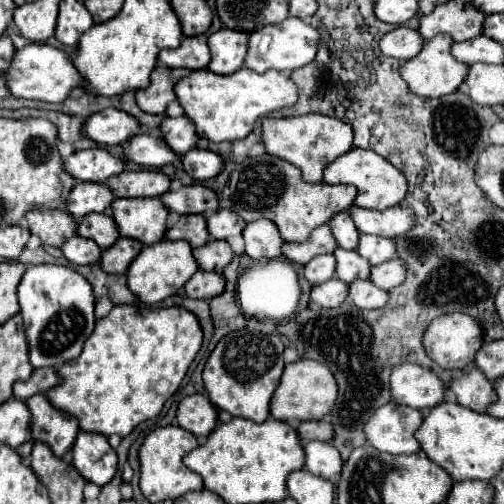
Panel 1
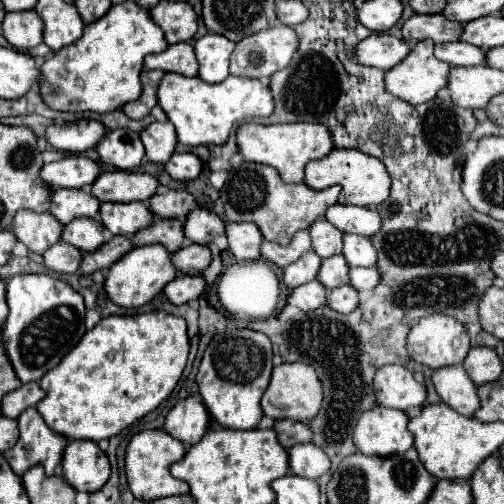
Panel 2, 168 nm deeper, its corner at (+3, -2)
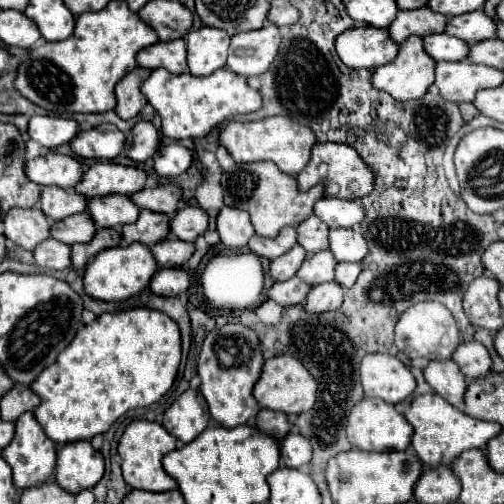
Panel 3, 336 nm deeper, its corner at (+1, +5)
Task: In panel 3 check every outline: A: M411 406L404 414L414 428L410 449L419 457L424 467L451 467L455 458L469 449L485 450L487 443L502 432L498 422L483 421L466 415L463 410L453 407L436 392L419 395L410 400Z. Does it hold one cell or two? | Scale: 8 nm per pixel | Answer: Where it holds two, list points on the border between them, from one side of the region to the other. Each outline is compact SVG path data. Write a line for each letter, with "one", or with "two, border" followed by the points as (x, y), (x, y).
A: one

